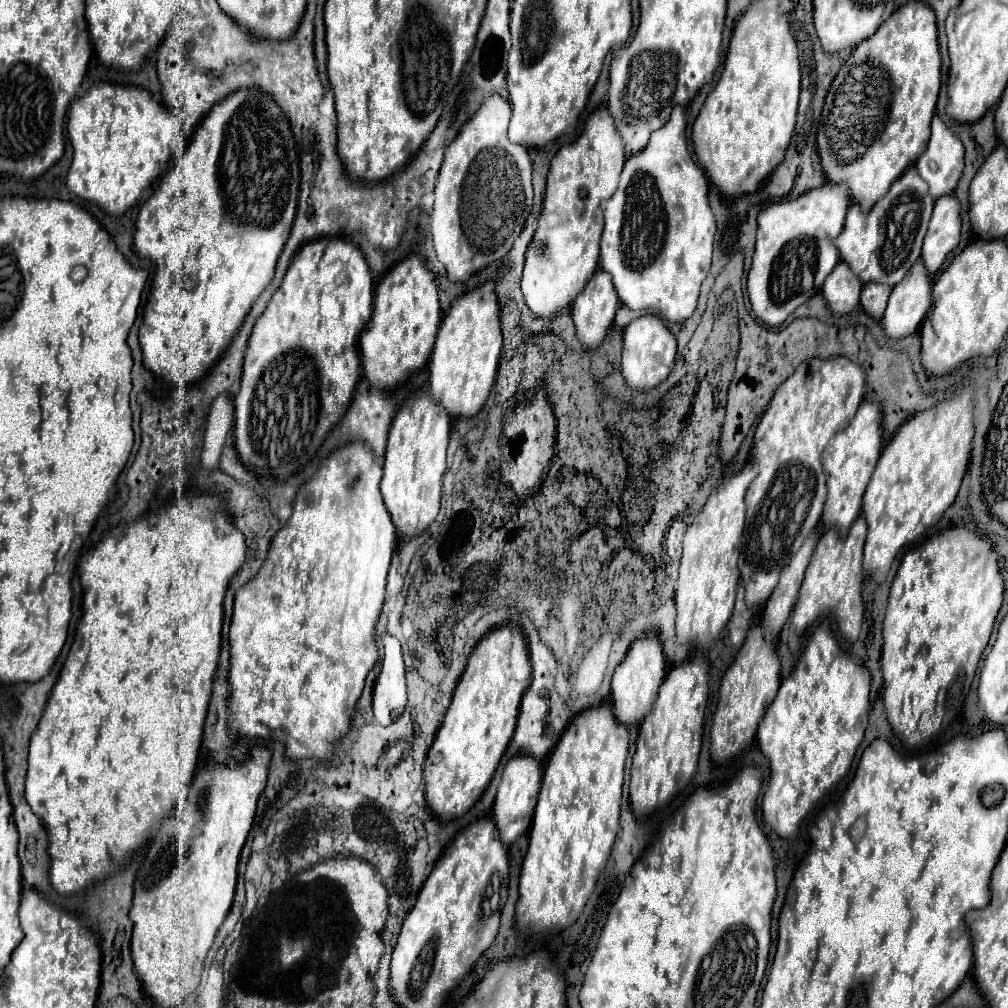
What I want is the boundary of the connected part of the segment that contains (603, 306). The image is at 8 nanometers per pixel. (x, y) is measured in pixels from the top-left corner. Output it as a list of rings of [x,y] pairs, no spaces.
[[[596,270],[584,290],[570,306],[578,340],[594,350],[606,336],[606,330],[614,322],[614,312],[620,306],[612,278],[604,270]]]

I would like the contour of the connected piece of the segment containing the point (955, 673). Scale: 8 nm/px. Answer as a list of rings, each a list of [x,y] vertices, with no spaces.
[[[956,524],[952,528],[946,528],[942,530],[940,534],[936,534],[932,540],[924,542],[920,548],[916,550],[910,550],[900,568],[898,568],[898,574],[892,582],[892,588],[890,588],[890,600],[888,600],[888,608],[886,608],[886,618],[884,618],[884,646],[882,646],[882,674],[884,674],[884,692],[882,692],[882,698],[884,698],[884,706],[886,706],[886,714],[888,714],[888,722],[892,724],[892,730],[894,734],[904,742],[904,744],[918,744],[922,740],[928,740],[932,738],[934,734],[940,732],[942,728],[942,718],[944,718],[944,712],[946,712],[946,696],[948,696],[948,688],[952,686],[952,682],[956,680],[956,684],[968,684],[970,688],[970,682],[976,674],[976,668],[978,668],[978,660],[990,640],[990,634],[992,634],[992,626],[994,626],[994,620],[996,620],[996,614],[1002,606],[1002,598],[1004,598],[1004,582],[1002,582],[1002,574],[1000,574],[1000,566],[998,566],[998,558],[996,558],[996,552],[994,552],[994,546],[990,540],[986,538],[980,538],[978,534],[974,534],[972,530],[968,530],[964,524]]]

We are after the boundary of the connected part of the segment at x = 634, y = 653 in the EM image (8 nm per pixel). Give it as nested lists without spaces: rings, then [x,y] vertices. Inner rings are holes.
[[[646,632],[644,636],[632,642],[626,658],[616,668],[614,678],[612,678],[612,708],[620,724],[642,722],[642,718],[652,710],[658,688],[666,676],[666,666],[668,662],[666,662],[662,642],[654,632]]]

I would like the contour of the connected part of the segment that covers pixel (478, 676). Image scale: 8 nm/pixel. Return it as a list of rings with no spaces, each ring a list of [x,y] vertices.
[[[518,624],[492,628],[472,650],[454,690],[452,704],[426,758],[426,802],[436,816],[462,816],[482,796],[508,742],[512,740],[520,702],[530,682],[532,664],[522,628]]]

